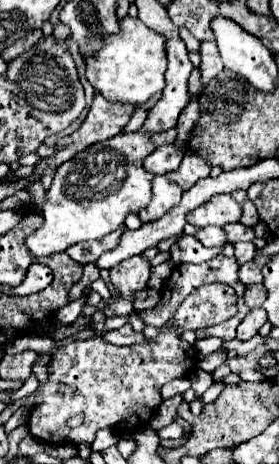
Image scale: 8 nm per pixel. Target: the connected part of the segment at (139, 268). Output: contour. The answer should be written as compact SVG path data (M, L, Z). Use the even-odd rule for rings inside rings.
M131 257L121 261L111 269L111 283L117 289L121 301L114 305L107 305L103 313L107 317L125 316L133 311L135 291L145 289L151 275L151 265L141 257Z

